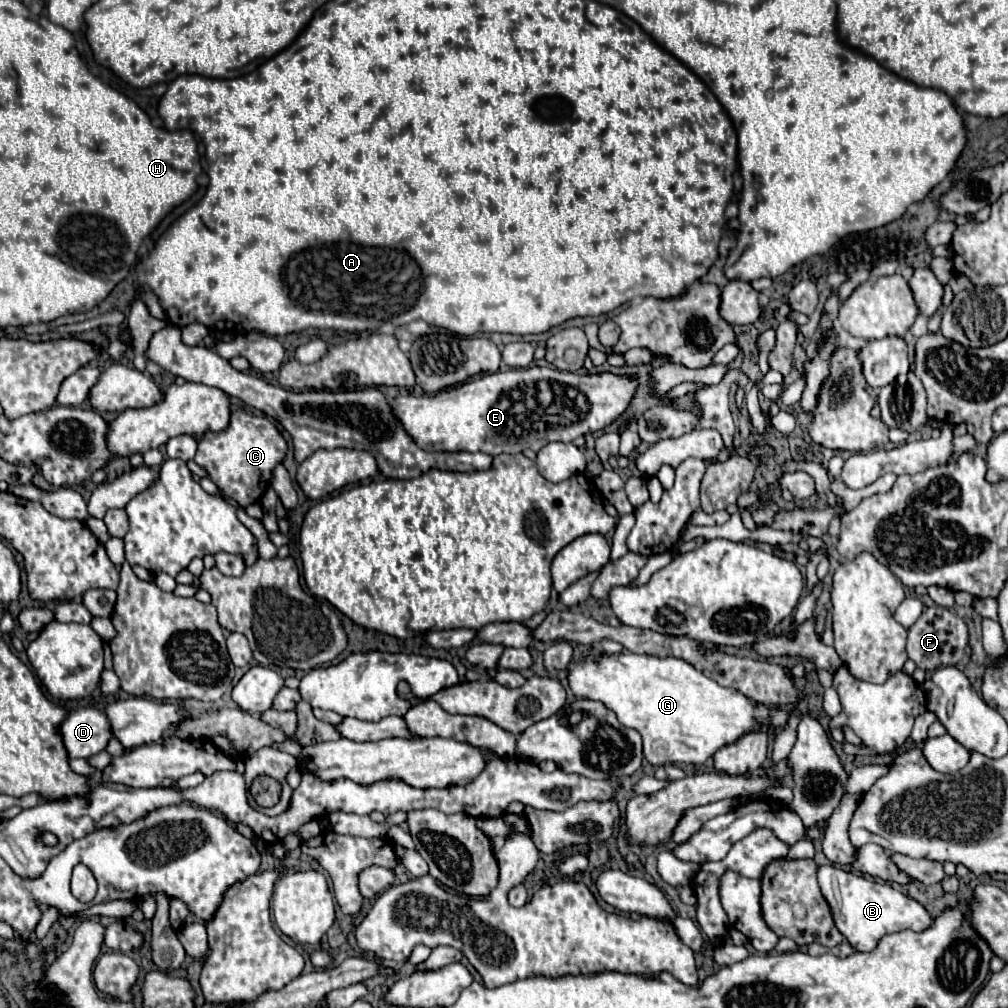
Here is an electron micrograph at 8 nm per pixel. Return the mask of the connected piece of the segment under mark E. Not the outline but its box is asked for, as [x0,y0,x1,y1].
[390,366,636,456]

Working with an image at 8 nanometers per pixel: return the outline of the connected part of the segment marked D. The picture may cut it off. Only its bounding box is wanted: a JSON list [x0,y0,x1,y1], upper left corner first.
[58,708,112,758]

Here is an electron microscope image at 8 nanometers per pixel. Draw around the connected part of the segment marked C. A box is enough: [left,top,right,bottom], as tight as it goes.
[194,410,288,508]

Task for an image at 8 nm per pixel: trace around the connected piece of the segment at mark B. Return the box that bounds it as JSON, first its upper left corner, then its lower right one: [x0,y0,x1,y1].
[816,864,932,952]

